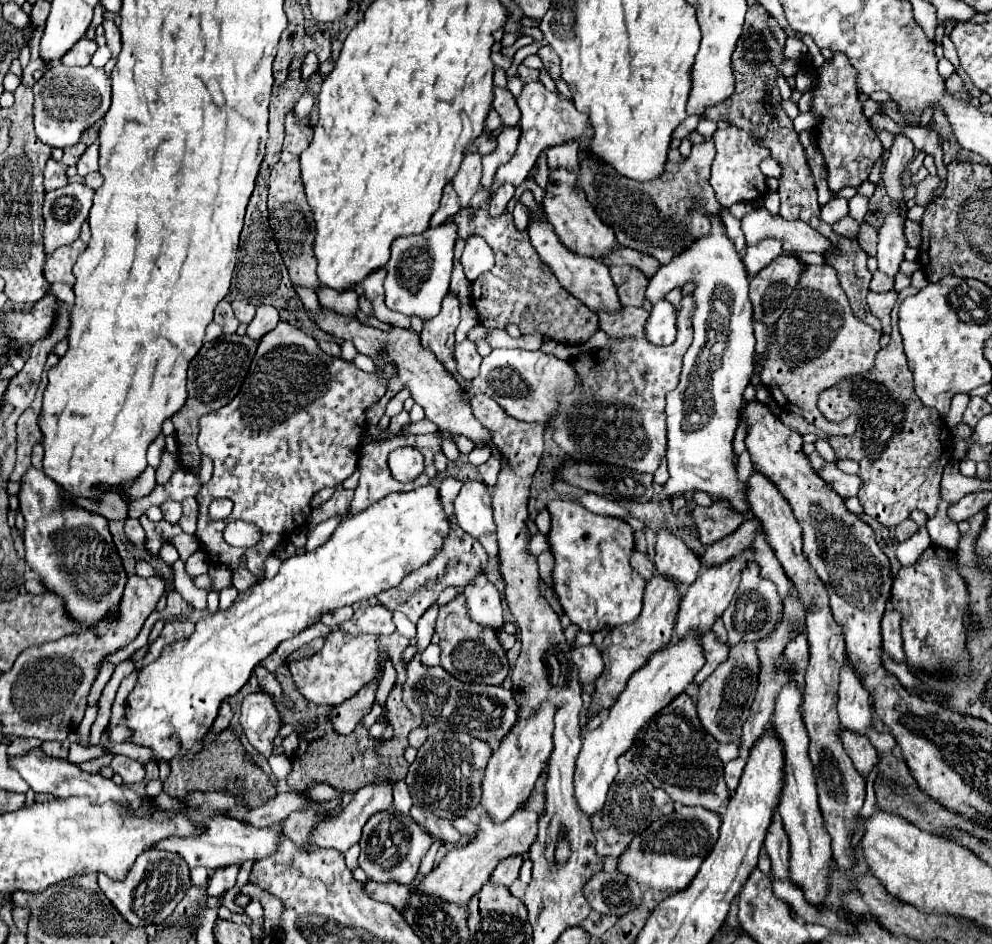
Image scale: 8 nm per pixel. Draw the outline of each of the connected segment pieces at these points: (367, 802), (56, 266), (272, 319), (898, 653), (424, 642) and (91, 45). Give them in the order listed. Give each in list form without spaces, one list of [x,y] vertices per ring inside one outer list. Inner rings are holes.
[[[379,781],[357,791],[353,801],[339,813],[339,817],[333,817],[333,821],[325,821],[325,825],[317,825],[317,833],[313,833],[313,849],[333,847],[345,853],[361,839],[361,829],[367,819],[391,807],[391,791],[393,783],[389,781]]]
[[[77,239],[73,245],[67,245],[67,247],[61,247],[61,249],[55,249],[51,255],[45,257],[45,279],[49,283],[67,283],[67,285],[73,285],[75,283],[75,277],[71,273],[73,269],[73,263],[77,261],[77,257],[85,251],[85,243],[81,239]]]
[[[261,305],[257,307],[257,315],[255,319],[249,323],[247,327],[247,337],[249,339],[261,339],[265,333],[269,333],[271,329],[275,329],[275,325],[279,323],[279,313],[275,307],[271,305]]]
[[[895,609],[887,611],[881,621],[881,639],[883,639],[883,651],[893,659],[905,663],[905,651],[903,651],[903,639],[901,639],[901,613]]]
[[[433,603],[417,621],[417,645],[419,645],[419,653],[431,643],[433,631],[435,631],[435,619],[439,613],[439,605]]]
[[[81,39],[77,41],[63,57],[61,57],[61,63],[67,65],[67,67],[77,67],[77,65],[89,65],[91,61],[91,55],[95,53],[97,49],[97,43],[95,41],[89,41],[89,39]]]

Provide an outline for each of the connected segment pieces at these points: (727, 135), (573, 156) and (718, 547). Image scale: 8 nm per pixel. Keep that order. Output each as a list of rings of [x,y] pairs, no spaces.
[[[727,127],[727,129],[717,129],[715,135],[715,161],[711,167],[711,187],[715,189],[715,197],[721,205],[731,207],[737,201],[753,201],[759,195],[763,195],[767,191],[765,185],[765,175],[759,169],[759,163],[769,157],[769,149],[765,149],[761,145],[761,141],[749,133],[749,131],[741,131],[737,127]]]
[[[565,141],[561,145],[547,149],[547,163],[551,169],[565,167],[567,171],[573,173],[579,167],[579,151],[581,151],[579,141]]]
[[[755,517],[743,521],[743,525],[737,531],[733,531],[731,535],[727,535],[721,541],[707,547],[705,555],[701,557],[701,565],[705,565],[705,567],[723,565],[725,561],[741,555],[751,545],[751,541],[759,529],[761,529],[761,523]]]

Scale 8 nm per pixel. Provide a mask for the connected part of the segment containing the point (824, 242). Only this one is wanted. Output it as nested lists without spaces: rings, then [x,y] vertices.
[[[765,207],[751,211],[743,217],[741,229],[745,233],[747,245],[759,243],[765,237],[775,237],[783,243],[783,251],[805,251],[805,253],[819,253],[825,255],[835,251],[835,245],[811,229],[803,221],[787,221],[783,217],[773,217]]]

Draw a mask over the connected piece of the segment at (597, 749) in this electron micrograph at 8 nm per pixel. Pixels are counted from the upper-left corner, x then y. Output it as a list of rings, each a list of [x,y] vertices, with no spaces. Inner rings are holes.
[[[691,633],[685,641],[677,641],[659,649],[645,667],[641,667],[637,673],[631,675],[625,691],[619,695],[617,703],[609,709],[609,717],[597,729],[585,731],[583,747],[577,757],[577,769],[575,769],[575,797],[579,807],[589,817],[601,811],[601,807],[605,805],[609,785],[617,775],[617,757],[623,755],[633,745],[637,731],[655,713],[659,713],[665,705],[669,705],[669,701],[673,701],[689,687],[689,683],[693,681],[695,673],[703,667],[703,663],[705,657],[701,653],[697,633]]]

